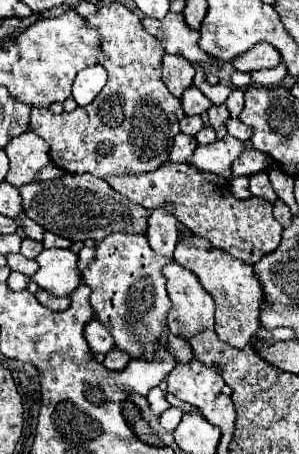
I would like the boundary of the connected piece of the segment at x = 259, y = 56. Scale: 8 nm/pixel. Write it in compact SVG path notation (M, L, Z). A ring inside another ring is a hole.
M256 44L248 50L248 54L240 56L240 60L232 60L232 66L240 72L252 72L252 70L264 70L264 68L276 68L282 62L280 52L270 44Z

